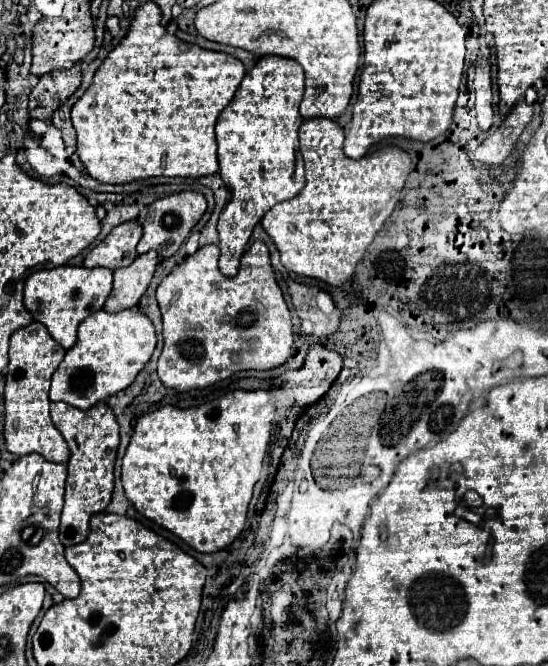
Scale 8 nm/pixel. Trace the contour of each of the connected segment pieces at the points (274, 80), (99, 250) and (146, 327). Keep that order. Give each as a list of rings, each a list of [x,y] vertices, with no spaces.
[[[266,55],[266,57],[260,57],[258,63],[254,65],[254,69],[246,73],[234,99],[218,117],[218,123],[216,123],[218,163],[220,163],[222,181],[226,183],[228,191],[230,191],[230,199],[218,219],[220,271],[226,277],[234,277],[238,273],[240,257],[246,249],[252,229],[264,217],[264,213],[268,209],[272,209],[276,203],[290,201],[304,187],[304,161],[300,157],[300,151],[298,151],[298,159],[296,159],[298,129],[302,125],[298,105],[302,101],[302,95],[304,95],[304,69],[294,59]]]
[[[126,221],[116,225],[104,241],[100,241],[84,259],[84,267],[126,267],[136,259],[136,245],[142,237],[138,221]]]
[[[136,307],[120,313],[106,313],[104,309],[96,311],[80,323],[74,347],[66,351],[66,357],[54,371],[50,401],[64,401],[82,411],[90,409],[94,403],[126,389],[150,361],[154,347],[154,325]]]

